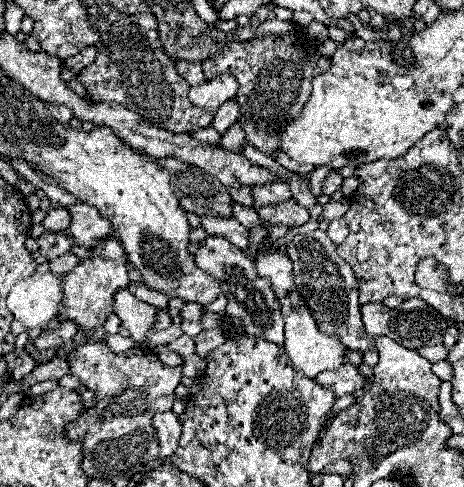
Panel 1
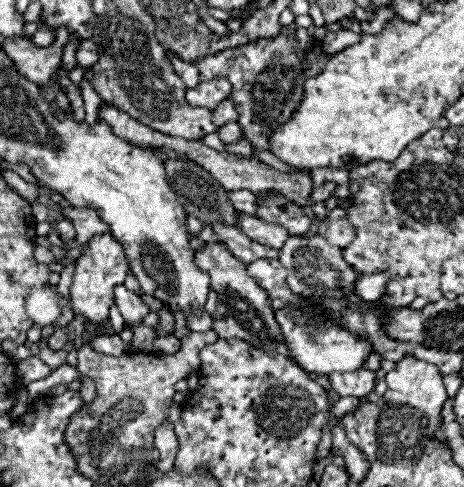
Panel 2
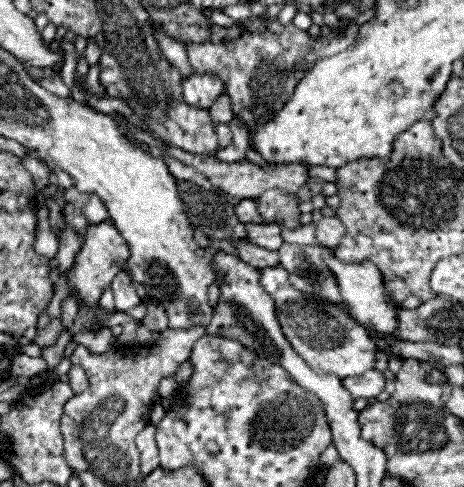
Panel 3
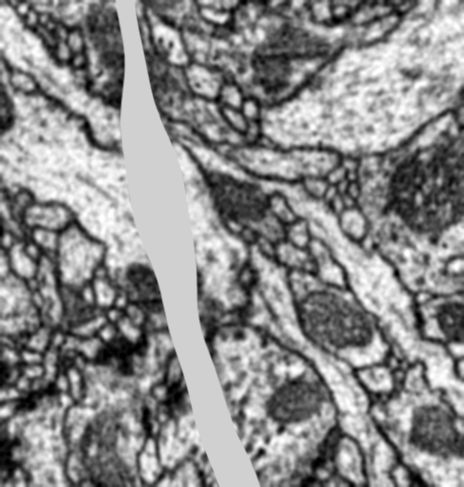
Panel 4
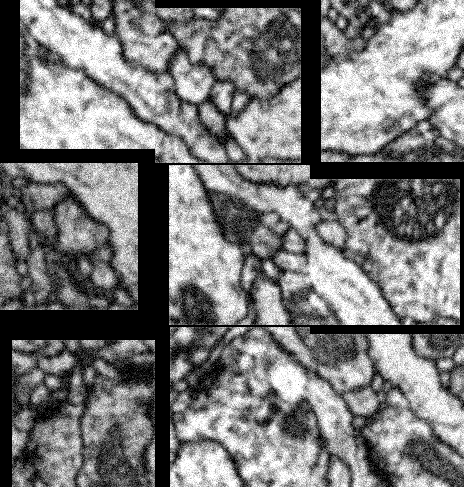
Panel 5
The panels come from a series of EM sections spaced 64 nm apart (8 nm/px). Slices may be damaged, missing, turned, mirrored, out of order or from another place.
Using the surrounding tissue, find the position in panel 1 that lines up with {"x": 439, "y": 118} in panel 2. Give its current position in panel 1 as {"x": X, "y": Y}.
{"x": 443, "y": 117}

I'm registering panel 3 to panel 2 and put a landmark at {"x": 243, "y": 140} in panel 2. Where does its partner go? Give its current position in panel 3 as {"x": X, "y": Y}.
{"x": 241, "y": 147}

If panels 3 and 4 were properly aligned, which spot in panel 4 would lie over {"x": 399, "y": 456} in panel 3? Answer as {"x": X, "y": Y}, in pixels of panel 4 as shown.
{"x": 409, "y": 455}

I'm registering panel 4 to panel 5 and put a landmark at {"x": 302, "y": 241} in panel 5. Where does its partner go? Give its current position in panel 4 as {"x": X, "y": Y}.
{"x": 314, "y": 239}

